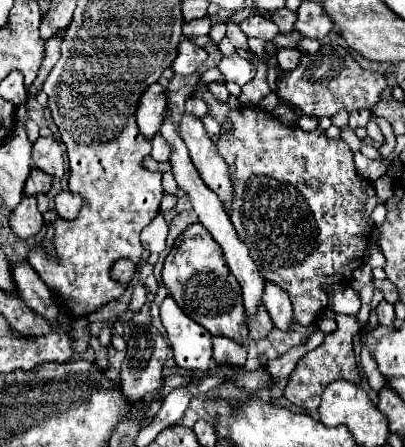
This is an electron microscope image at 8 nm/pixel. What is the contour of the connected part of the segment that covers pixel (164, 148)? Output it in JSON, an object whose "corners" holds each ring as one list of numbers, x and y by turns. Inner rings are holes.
{"corners":[[157,133,157,135,151,139,151,145,153,145,151,157,153,157,155,161,169,161,171,149,169,149,169,143,165,143,165,137,163,137,161,133]]}

